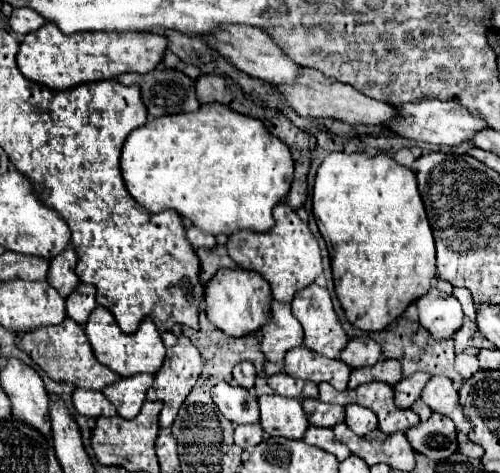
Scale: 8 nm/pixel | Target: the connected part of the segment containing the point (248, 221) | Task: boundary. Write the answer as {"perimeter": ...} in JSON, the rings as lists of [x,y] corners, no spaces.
{"perimeter":[[[212,102],[202,104],[196,112],[152,118],[144,126],[130,132],[120,156],[122,178],[132,198],[150,212],[176,210],[206,234],[234,234],[238,230],[268,232],[274,228],[272,208],[284,200],[292,184],[294,162],[288,146],[270,134],[266,126],[252,116],[234,112],[232,108]]]}

